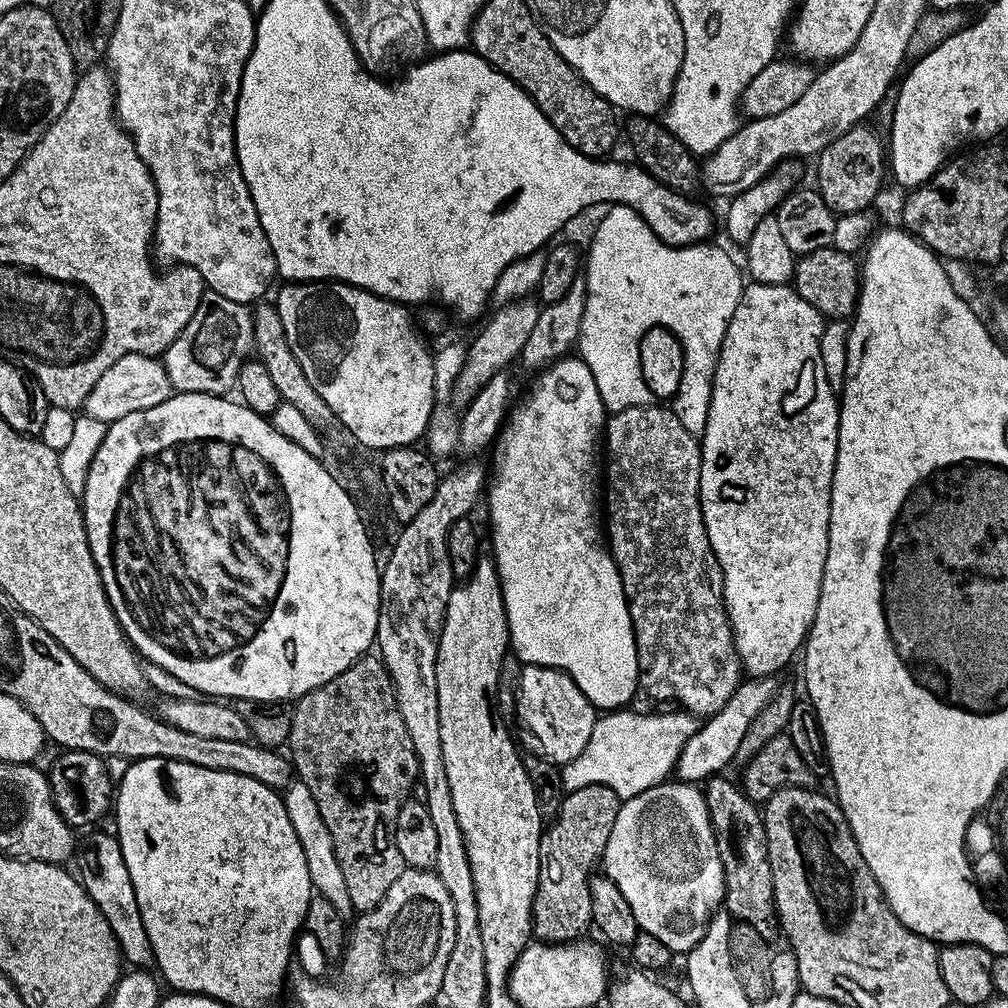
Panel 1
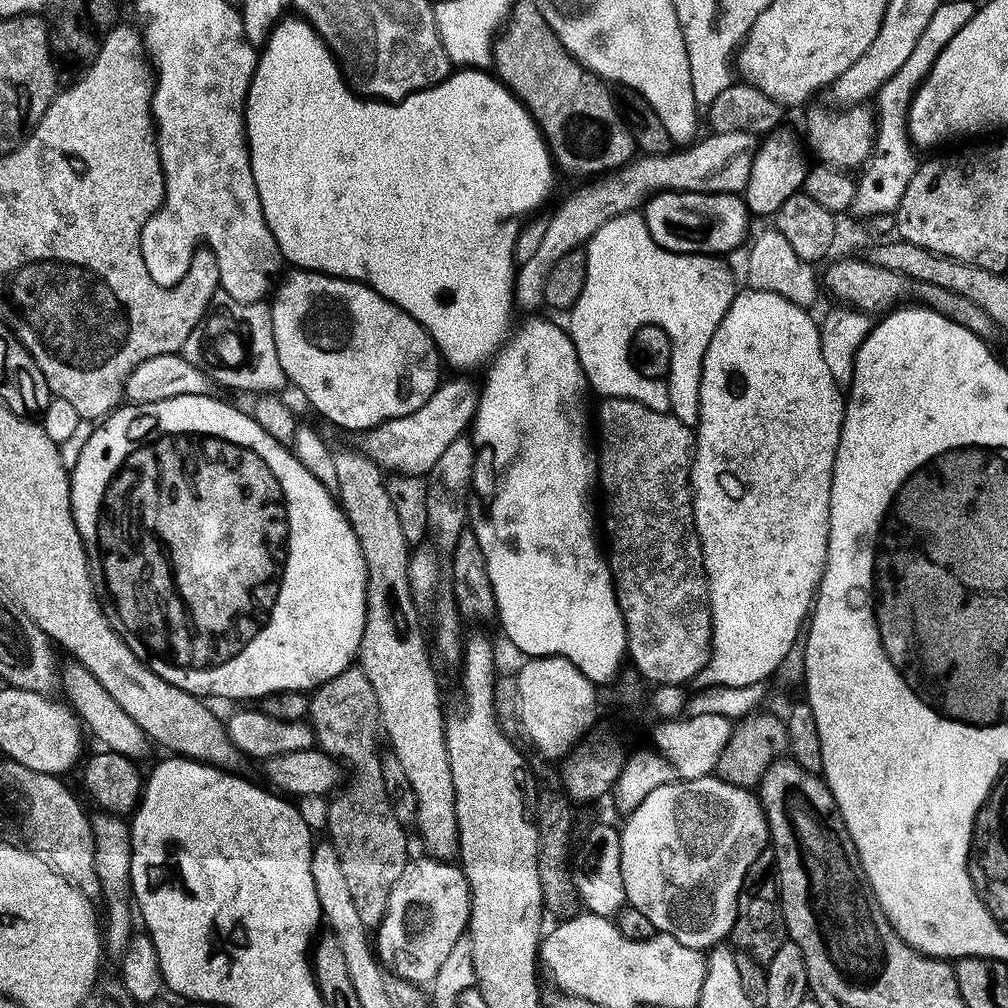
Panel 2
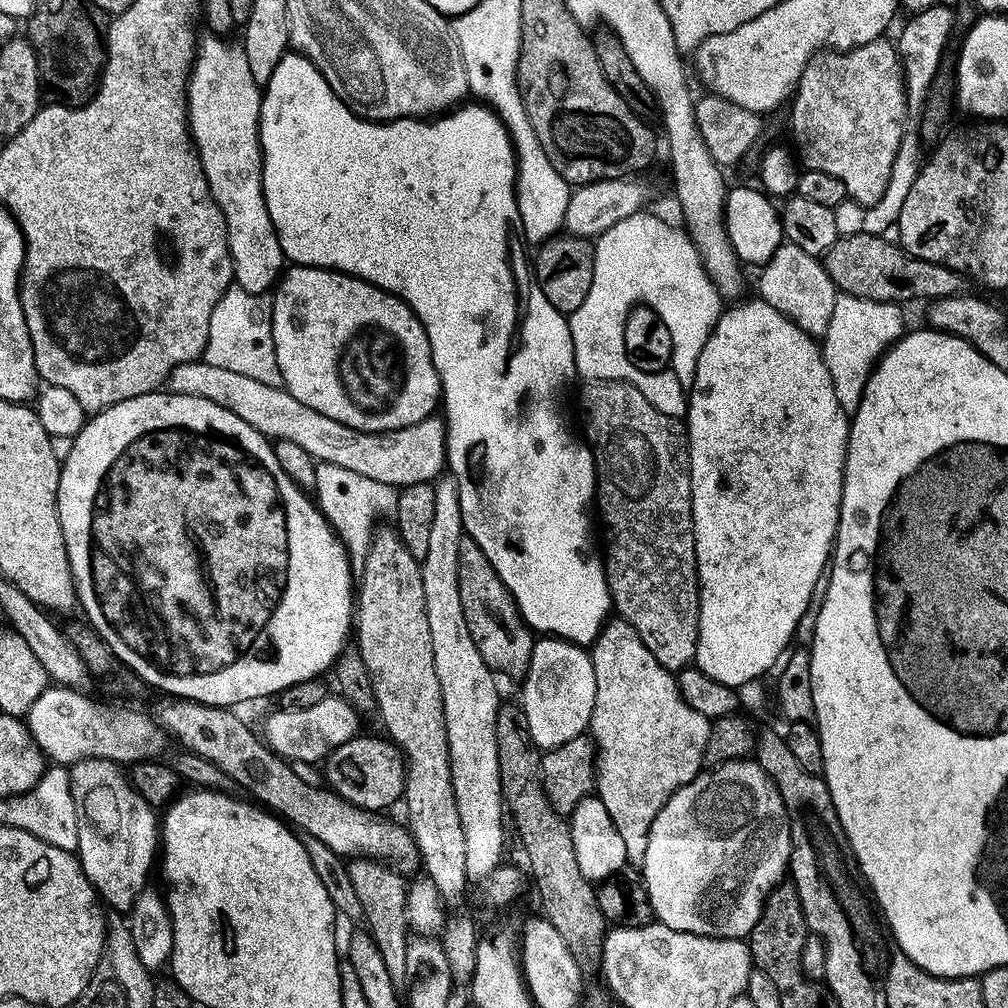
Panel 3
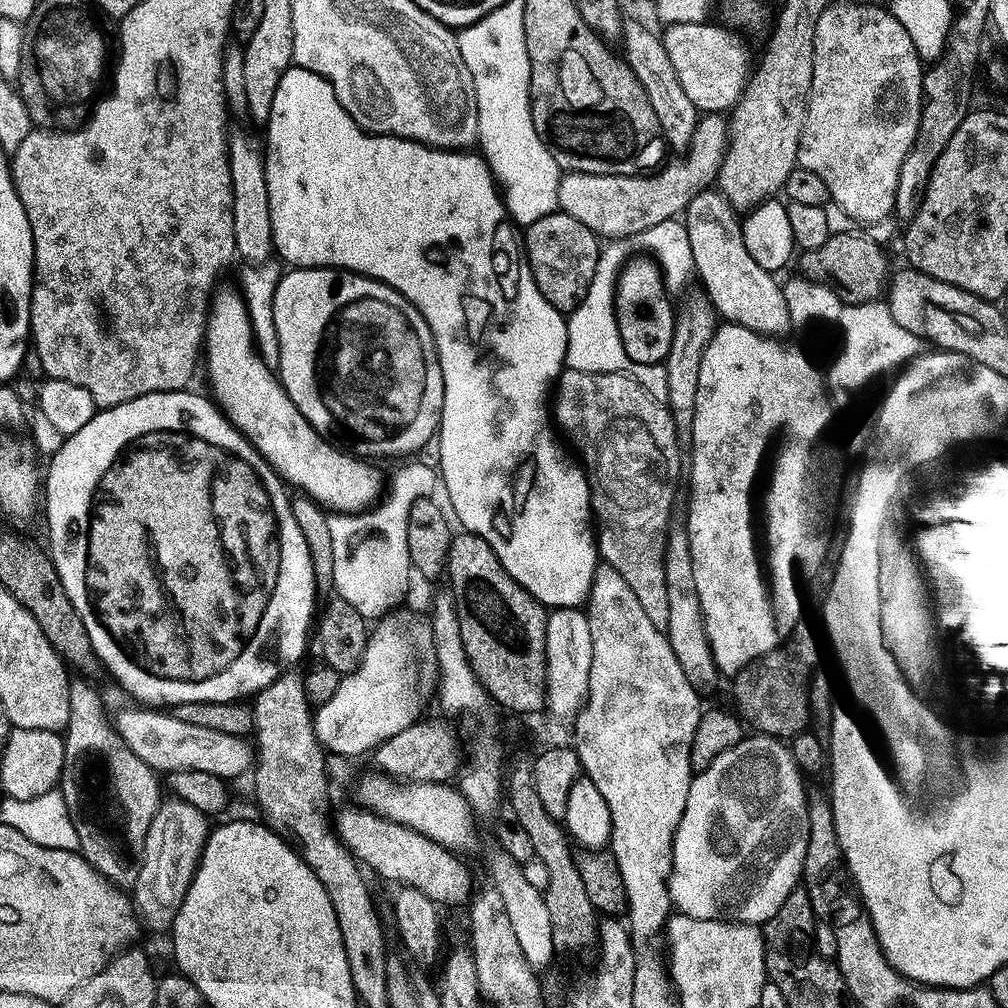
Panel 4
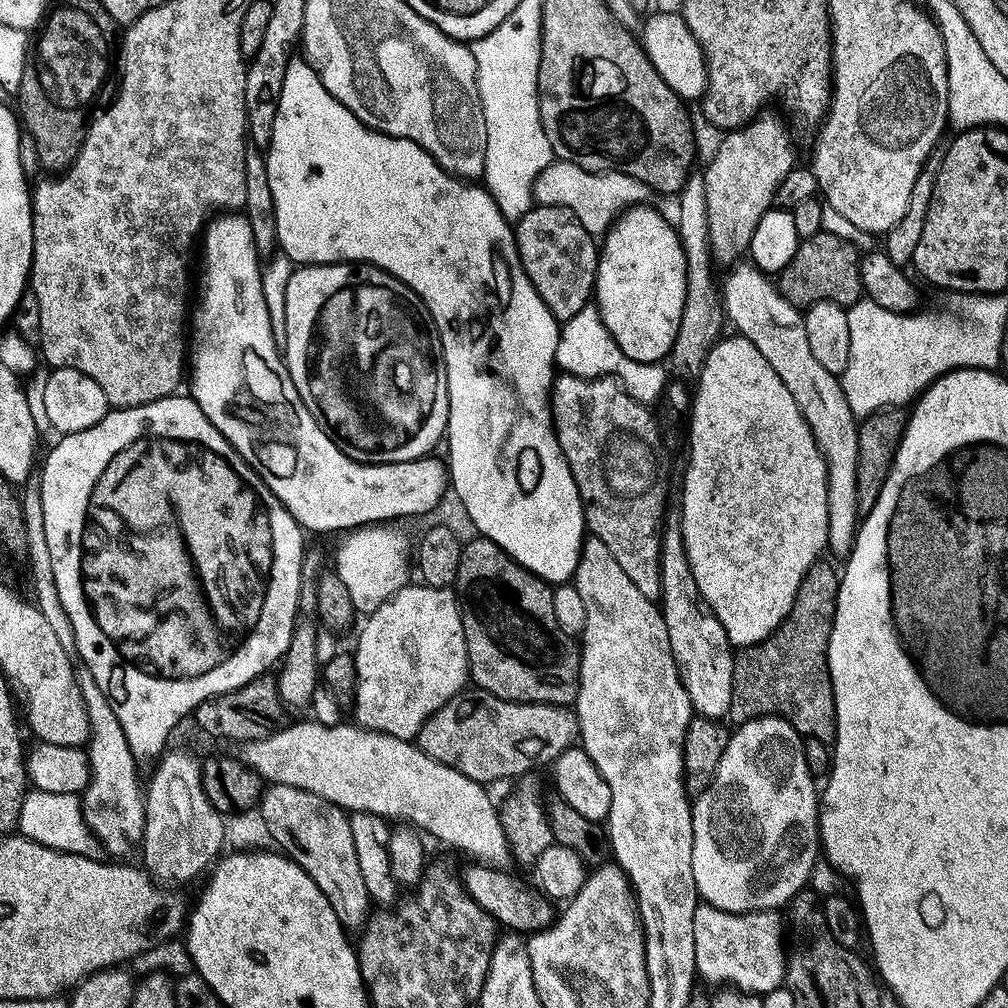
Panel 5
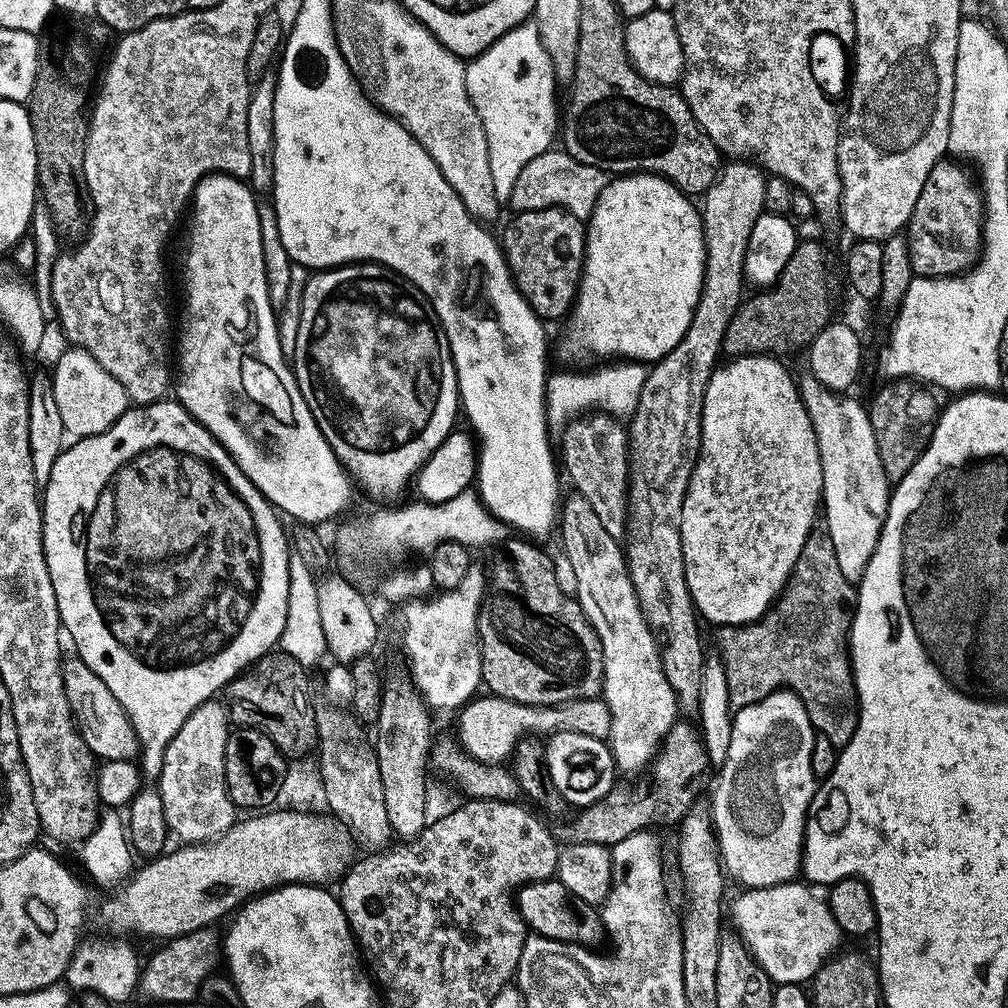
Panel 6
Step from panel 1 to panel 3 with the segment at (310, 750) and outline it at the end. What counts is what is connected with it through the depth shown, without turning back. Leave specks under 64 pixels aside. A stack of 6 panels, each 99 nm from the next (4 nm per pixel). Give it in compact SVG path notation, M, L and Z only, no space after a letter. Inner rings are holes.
M352 858L347 861L347 865L350 883L354 886L365 915L366 930L378 946L392 981L397 986L403 985L406 978L406 948L410 939L408 884L405 877L397 869L378 860Z

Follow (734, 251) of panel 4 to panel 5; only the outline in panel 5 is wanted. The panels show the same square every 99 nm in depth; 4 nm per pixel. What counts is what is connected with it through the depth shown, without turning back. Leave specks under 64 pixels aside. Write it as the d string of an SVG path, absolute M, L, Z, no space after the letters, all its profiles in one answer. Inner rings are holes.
M737 262L727 269L728 277L722 282L723 312L727 323L733 324L735 331L744 336L754 346L770 366L774 366L774 374L782 378L782 386L790 390L794 402L798 402L798 410L802 410L802 418L810 426L816 439L816 445L828 467L828 543L827 547L840 558L847 557L852 550L858 527L858 489L856 487L856 466L858 454L858 420L846 406L844 395L840 389L840 381L831 372L827 372L814 358L810 351L810 342L806 339L806 326L801 309L794 307L780 292L779 287L765 273L761 272L752 262Z

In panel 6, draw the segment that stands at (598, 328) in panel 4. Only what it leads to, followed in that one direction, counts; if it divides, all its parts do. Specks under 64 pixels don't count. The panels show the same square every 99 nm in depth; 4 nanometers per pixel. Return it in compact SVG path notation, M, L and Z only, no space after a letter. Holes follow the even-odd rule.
M640 362L615 364L618 365L596 368L593 372L553 371L546 385L546 411L549 425L553 429L563 429L569 420L589 410L599 410L617 418L629 417L637 408L638 398L641 397L647 367Z

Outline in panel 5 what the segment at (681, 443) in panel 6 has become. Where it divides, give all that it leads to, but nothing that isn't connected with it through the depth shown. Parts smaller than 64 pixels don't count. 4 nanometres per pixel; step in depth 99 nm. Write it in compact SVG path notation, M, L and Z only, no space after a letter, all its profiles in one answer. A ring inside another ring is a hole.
M772 110L761 111L755 120L748 121L740 128L733 128L728 136L716 148L708 169L703 169L706 198L706 218L708 219L708 246L711 259L718 265L731 266L749 251L751 239L758 229L758 224L763 216L773 207L778 182L790 174L790 170L797 163L796 156L792 153L792 136L788 128L772 113Z

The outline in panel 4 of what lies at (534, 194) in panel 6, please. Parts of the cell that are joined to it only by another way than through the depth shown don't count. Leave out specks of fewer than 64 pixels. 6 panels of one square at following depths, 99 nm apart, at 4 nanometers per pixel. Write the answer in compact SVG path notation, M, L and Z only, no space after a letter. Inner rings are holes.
M720 114L701 115L686 158L669 159L651 174L615 176L570 172L561 175L558 186L559 211L578 218L582 226L608 242L623 241L623 236L639 237L640 233L650 230L650 226L658 226L658 222L677 219L696 193L711 189L717 183L720 163L724 161L727 151L728 120Z

